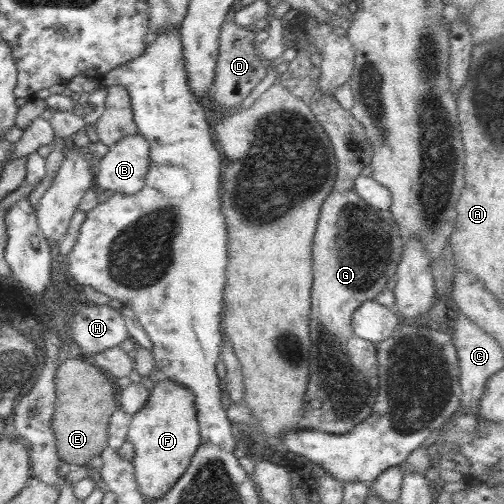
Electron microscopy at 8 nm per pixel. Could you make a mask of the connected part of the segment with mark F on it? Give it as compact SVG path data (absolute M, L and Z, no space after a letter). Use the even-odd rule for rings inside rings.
M168 378L156 381L150 384L146 405L131 416L127 436L134 448L134 456L130 464L145 503L158 500L174 487L200 445L201 435L192 394L185 386Z

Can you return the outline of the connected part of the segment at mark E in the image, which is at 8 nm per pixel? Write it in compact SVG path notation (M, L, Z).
M69 357L57 366L54 377L56 402L50 430L56 438L56 453L62 462L72 467L86 467L98 461L108 445L108 424L117 410L114 381L96 365L83 357Z

